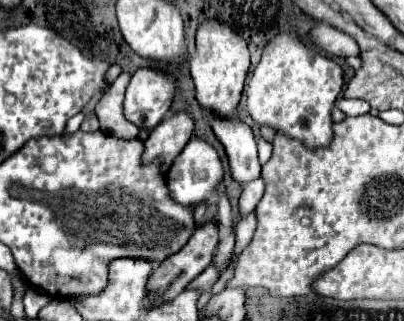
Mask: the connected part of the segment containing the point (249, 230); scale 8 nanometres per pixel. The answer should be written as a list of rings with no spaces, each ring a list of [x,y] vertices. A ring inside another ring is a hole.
[[[253,210],[253,212],[249,212],[247,216],[243,216],[241,222],[239,222],[237,228],[235,228],[235,230],[237,230],[237,232],[235,232],[235,236],[237,236],[235,254],[241,254],[243,248],[251,242],[253,232],[255,232],[255,226],[257,226],[257,216],[255,216],[255,210]]]

